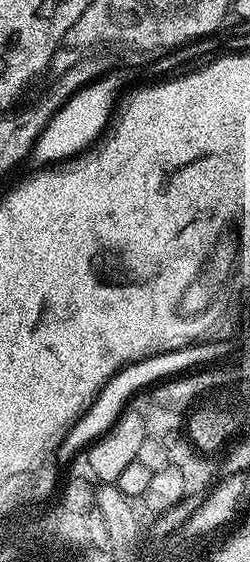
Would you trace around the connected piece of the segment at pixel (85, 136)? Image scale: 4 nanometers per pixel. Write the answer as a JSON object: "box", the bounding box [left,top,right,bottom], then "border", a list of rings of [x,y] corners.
{"box":[31,66,137,166],"border":[[[129,66],[116,68],[111,68],[92,83],[82,87],[52,116],[43,134],[33,144],[31,158],[37,165],[47,166],[80,155],[100,137],[112,119],[117,99],[122,95],[121,90],[129,83],[132,85],[137,76]]]}

